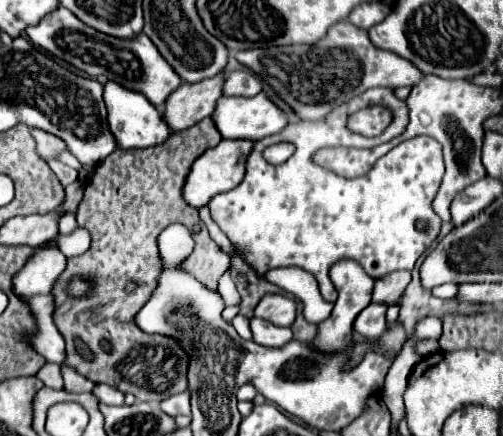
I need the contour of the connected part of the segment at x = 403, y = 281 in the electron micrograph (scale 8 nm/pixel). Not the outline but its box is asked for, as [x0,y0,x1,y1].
[373,270,411,305]

